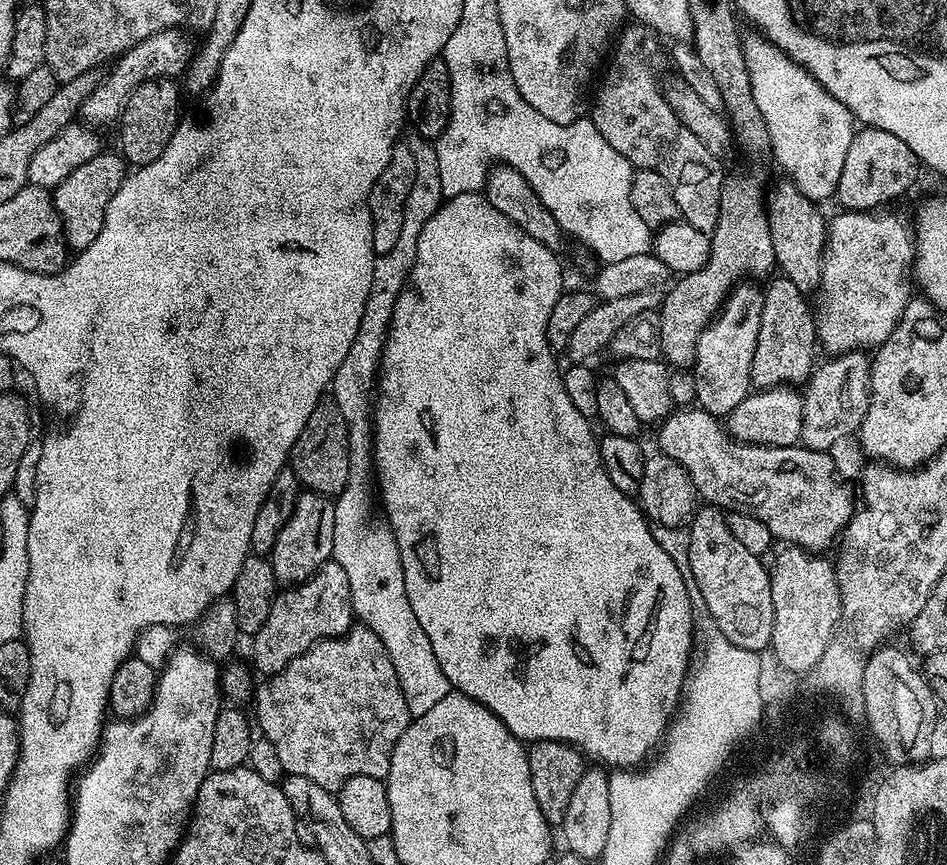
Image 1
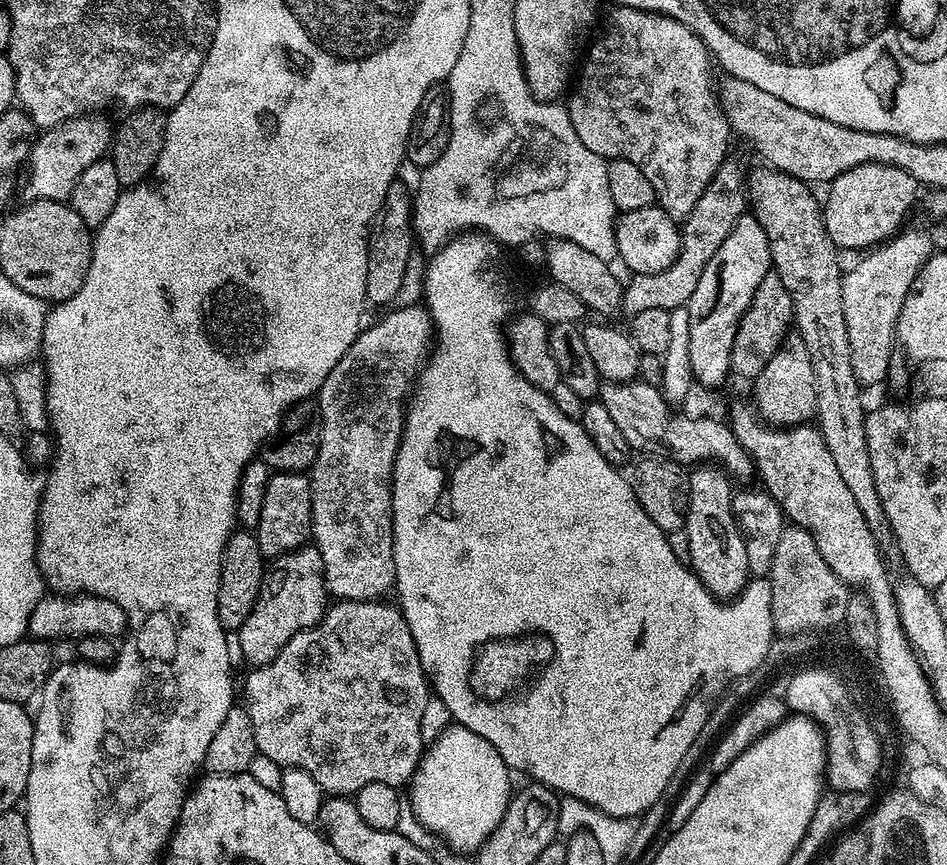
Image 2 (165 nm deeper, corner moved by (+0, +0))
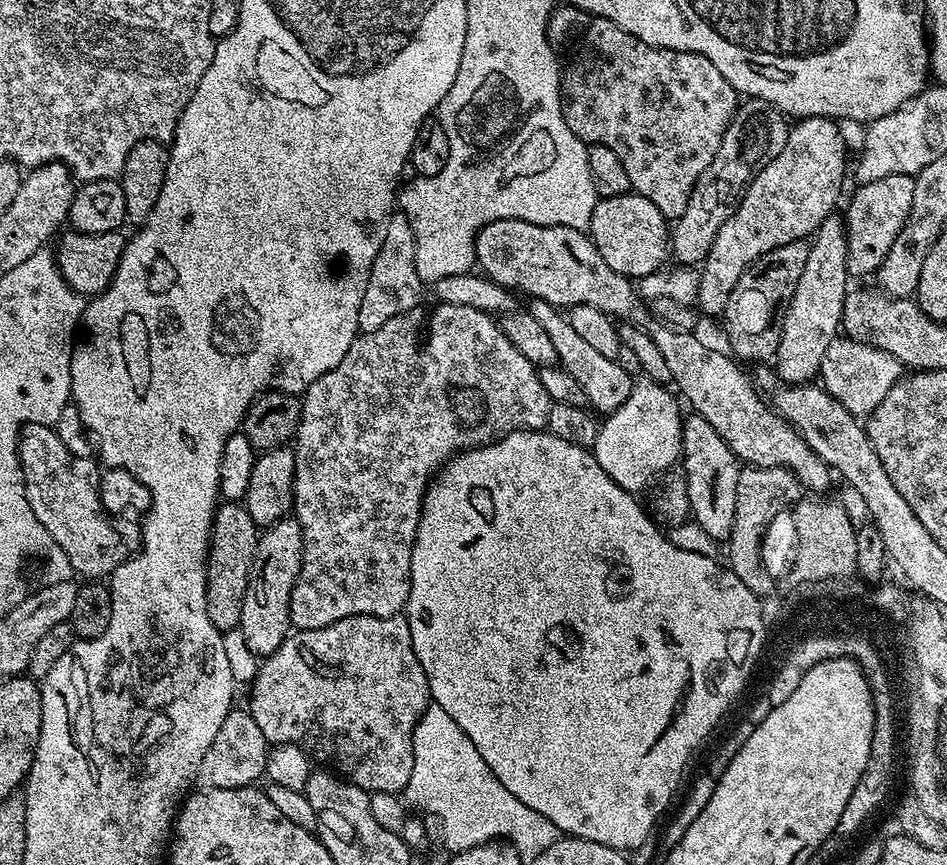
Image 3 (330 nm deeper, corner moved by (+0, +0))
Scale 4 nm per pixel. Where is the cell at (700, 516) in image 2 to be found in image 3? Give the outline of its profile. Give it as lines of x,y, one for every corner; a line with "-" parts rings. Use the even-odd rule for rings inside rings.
695,414
683,417
682,444
684,464
683,479
688,487
689,506
691,508
691,519
706,534
710,534
717,542
727,541
730,530
734,526
734,502
738,494
738,474
742,467
741,461
726,446
726,442
706,422
706,418

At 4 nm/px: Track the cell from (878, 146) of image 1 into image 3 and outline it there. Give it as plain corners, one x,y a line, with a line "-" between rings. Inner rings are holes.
890,174
886,178
878,178
876,182
859,185
855,190
857,192
848,204
848,212
843,213
848,231
846,266
849,277
871,277
882,266
886,254
890,254
894,238
902,234
906,218
910,218
910,205
914,203
914,179
906,174

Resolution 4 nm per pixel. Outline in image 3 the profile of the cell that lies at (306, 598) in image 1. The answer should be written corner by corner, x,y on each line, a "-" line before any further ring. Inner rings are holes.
295,518
279,520
259,533
238,629
246,638
246,646
250,646
250,650
258,658
273,656
290,634
292,628
290,600
302,570
303,553
302,526

